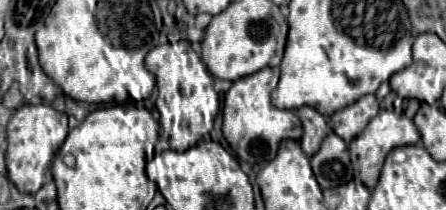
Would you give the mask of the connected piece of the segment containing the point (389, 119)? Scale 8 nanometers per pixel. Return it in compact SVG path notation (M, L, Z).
M380 111L370 123L368 127L360 133L348 145L351 165L355 173L356 179L372 191L378 183L380 177L380 169L384 165L386 155L394 149L394 147L402 147L402 145L416 145L420 141L420 133L414 125L412 119L408 119L404 113L394 113L394 111Z

